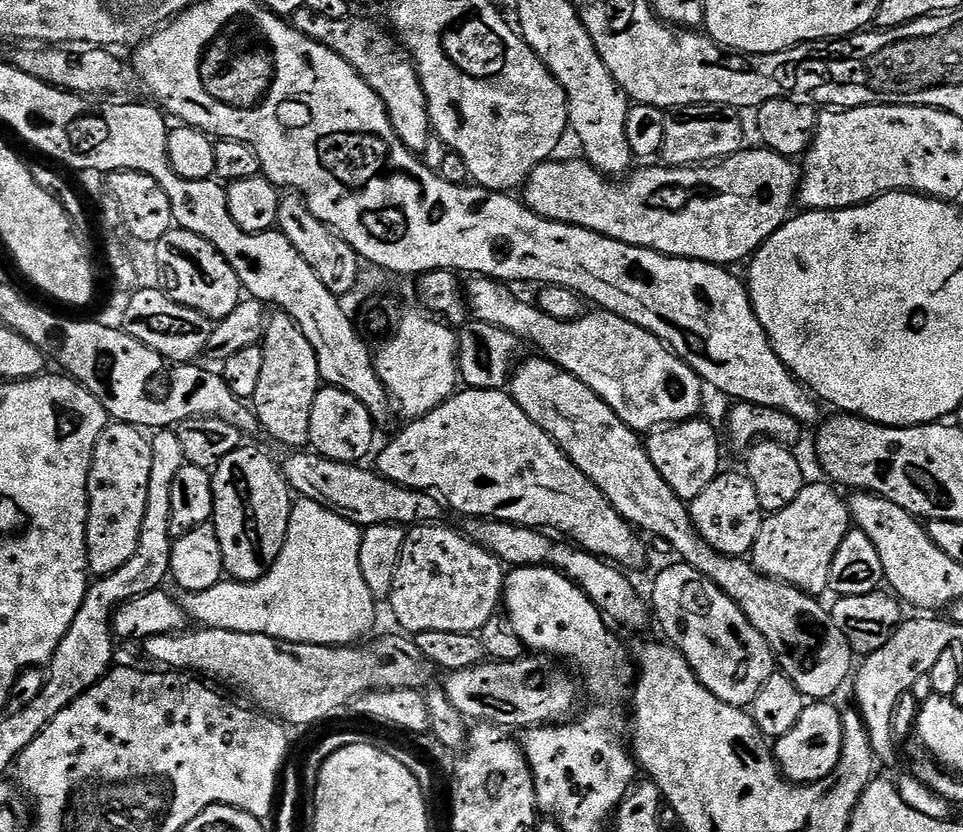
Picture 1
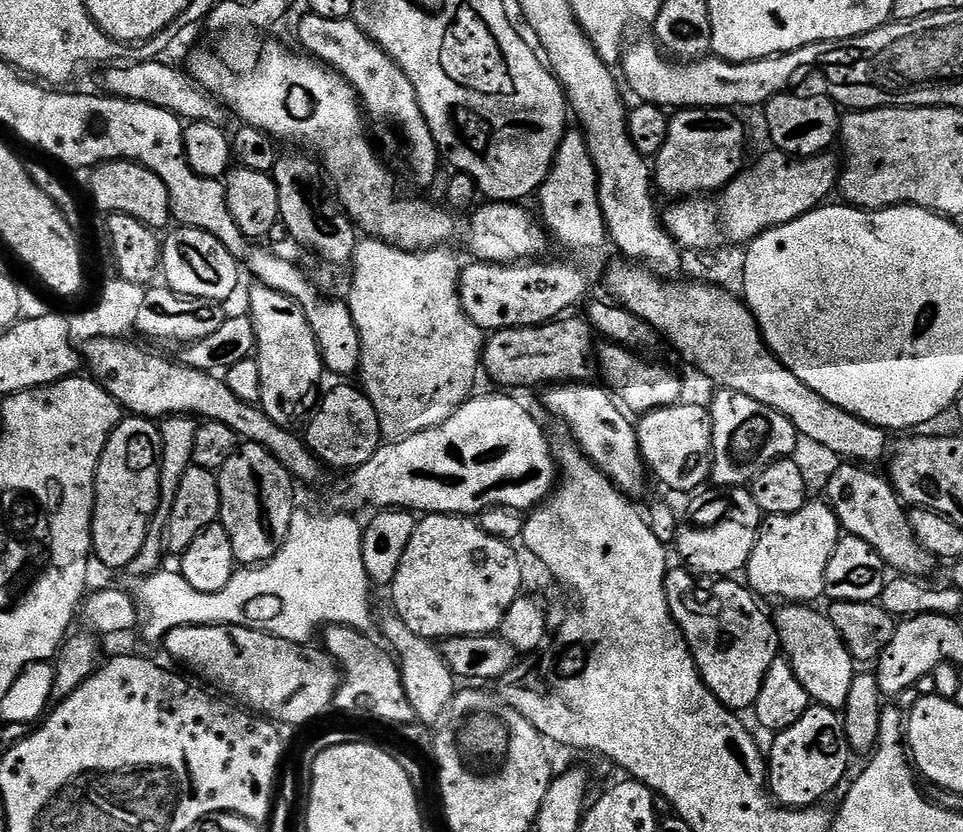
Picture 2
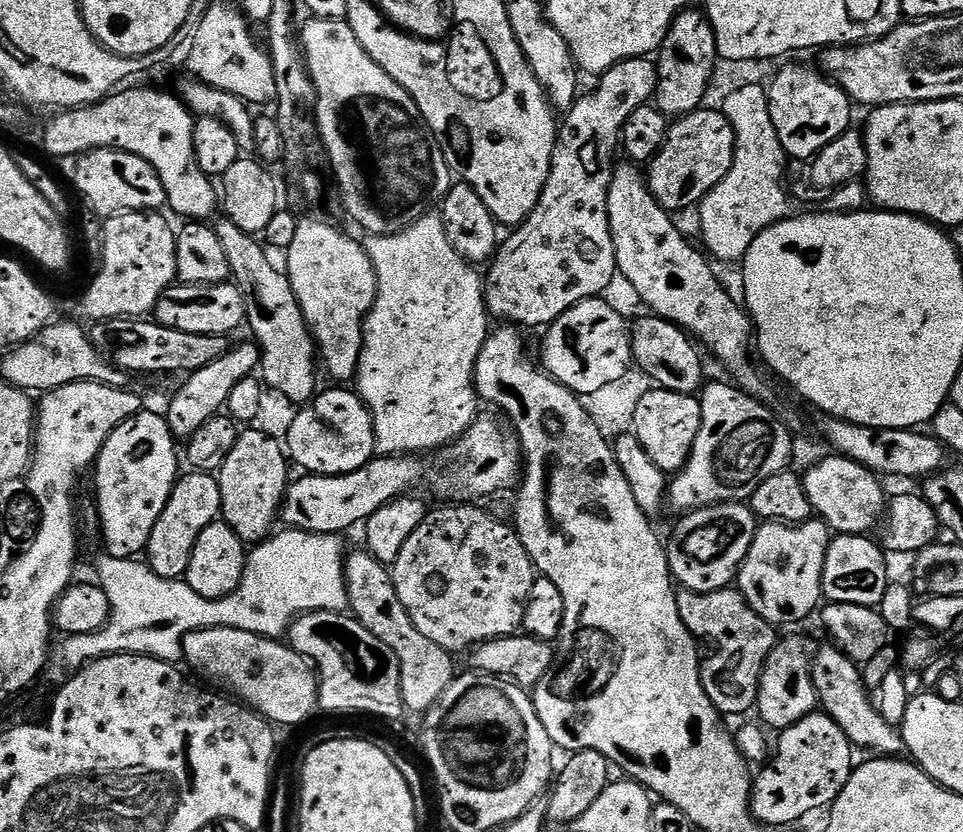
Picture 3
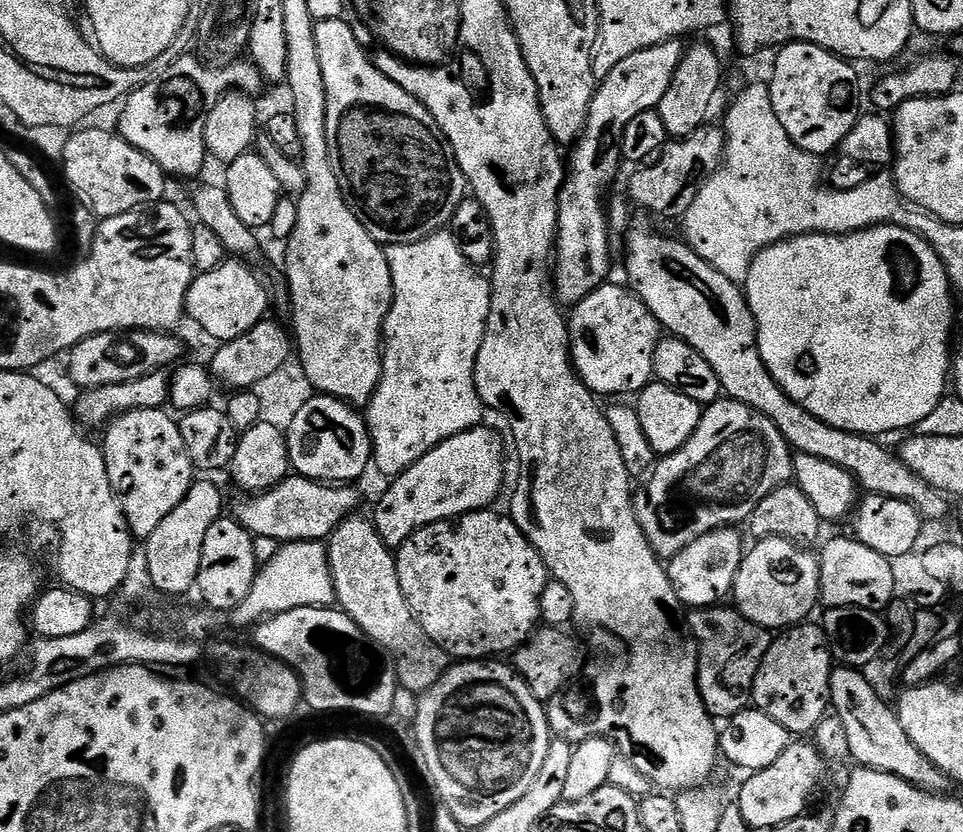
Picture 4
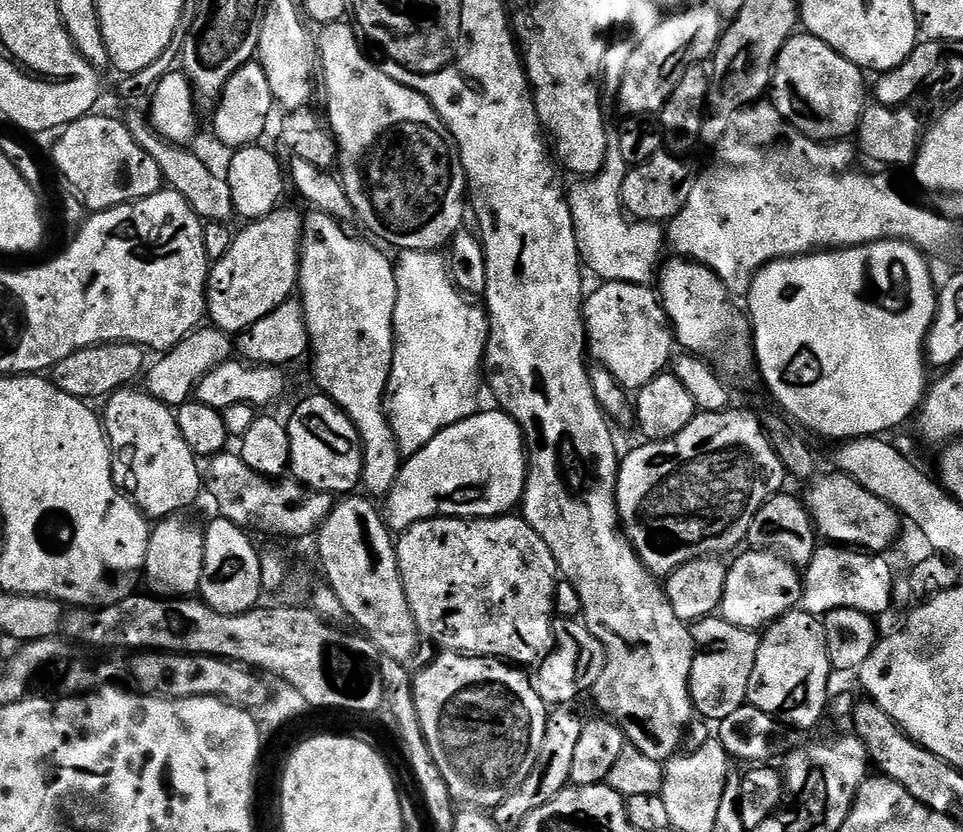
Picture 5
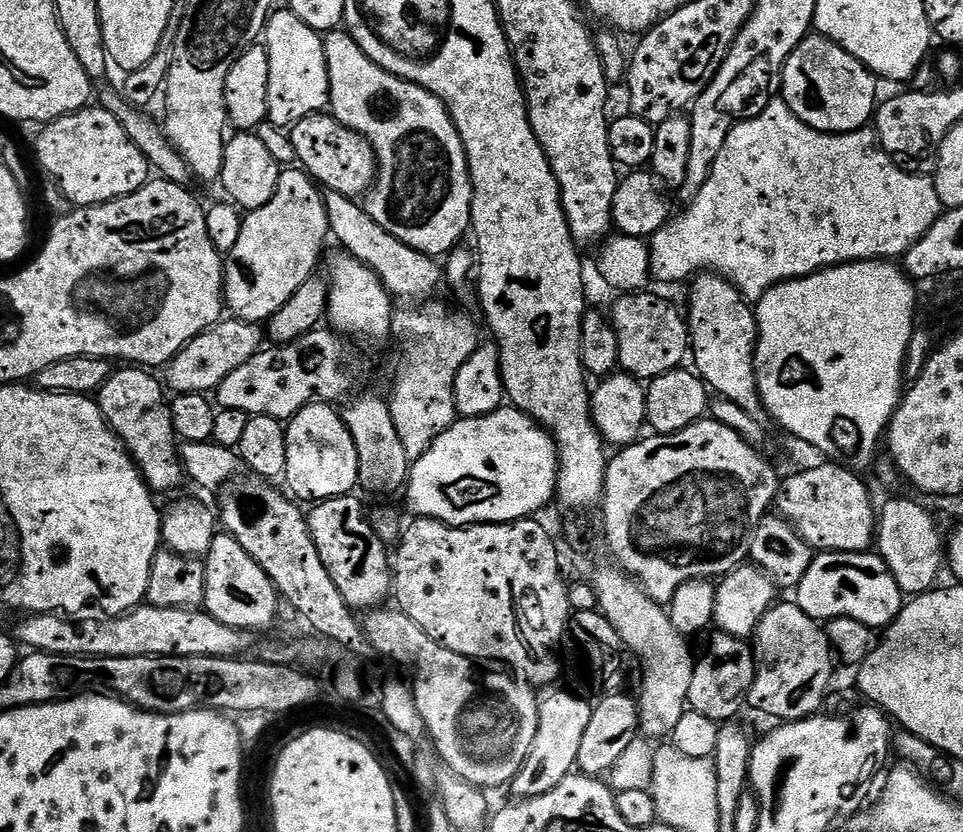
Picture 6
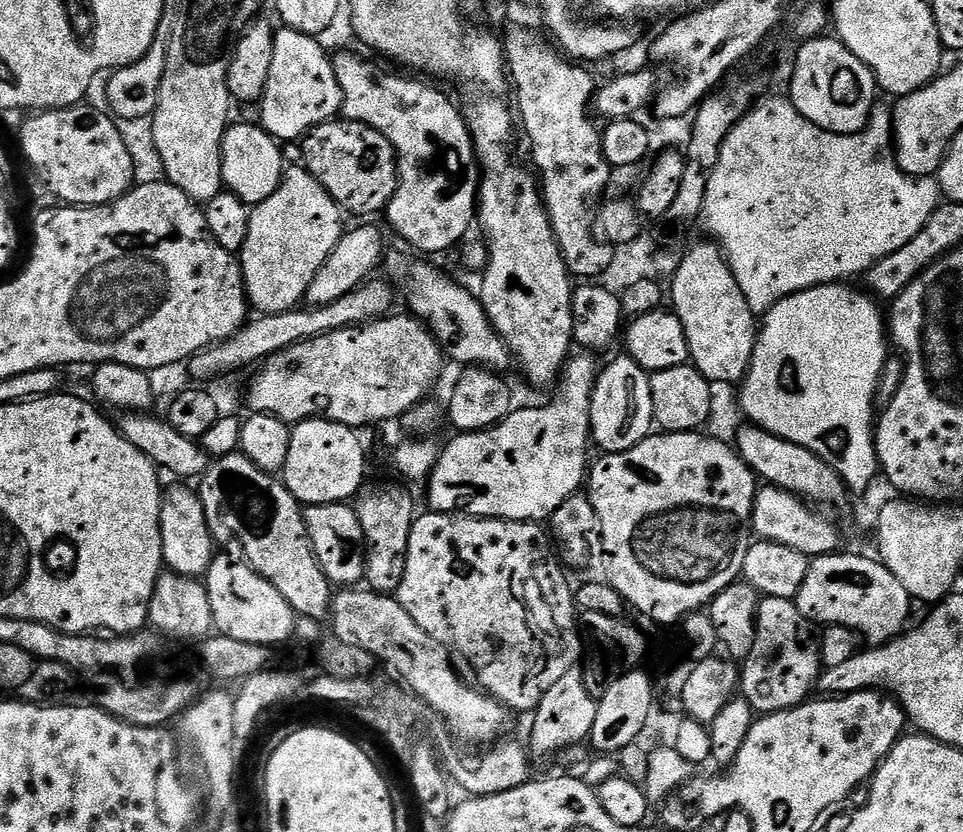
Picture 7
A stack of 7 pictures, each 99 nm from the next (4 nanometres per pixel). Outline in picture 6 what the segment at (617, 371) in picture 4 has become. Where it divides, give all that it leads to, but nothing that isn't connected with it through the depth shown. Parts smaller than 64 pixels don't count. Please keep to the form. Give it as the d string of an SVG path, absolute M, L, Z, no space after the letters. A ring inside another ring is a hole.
M648 290L621 295L612 308L610 323L617 334L619 367L641 382L681 367L690 352L690 337L685 317L668 300L651 296Z

